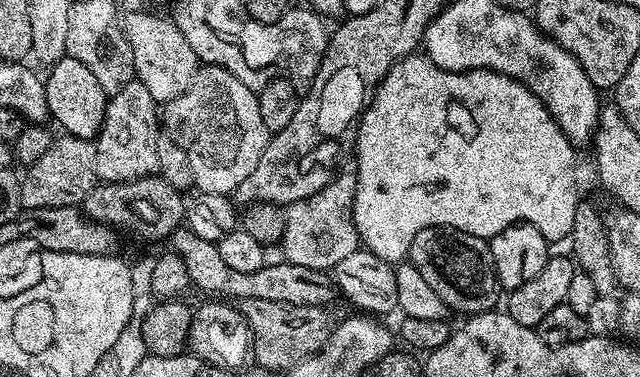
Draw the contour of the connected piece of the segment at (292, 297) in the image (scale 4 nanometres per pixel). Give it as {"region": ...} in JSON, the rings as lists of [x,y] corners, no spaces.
{"region":[[[188,228],[175,231],[169,237],[169,244],[174,253],[179,255],[189,273],[189,281],[194,287],[206,286],[214,290],[216,297],[221,300],[240,300],[254,298],[255,300],[275,300],[283,304],[303,304],[304,306],[328,307],[329,301],[338,297],[339,291],[333,284],[332,277],[324,270],[300,267],[284,260],[270,261],[255,272],[235,272],[219,256],[216,241],[195,236]]]}

